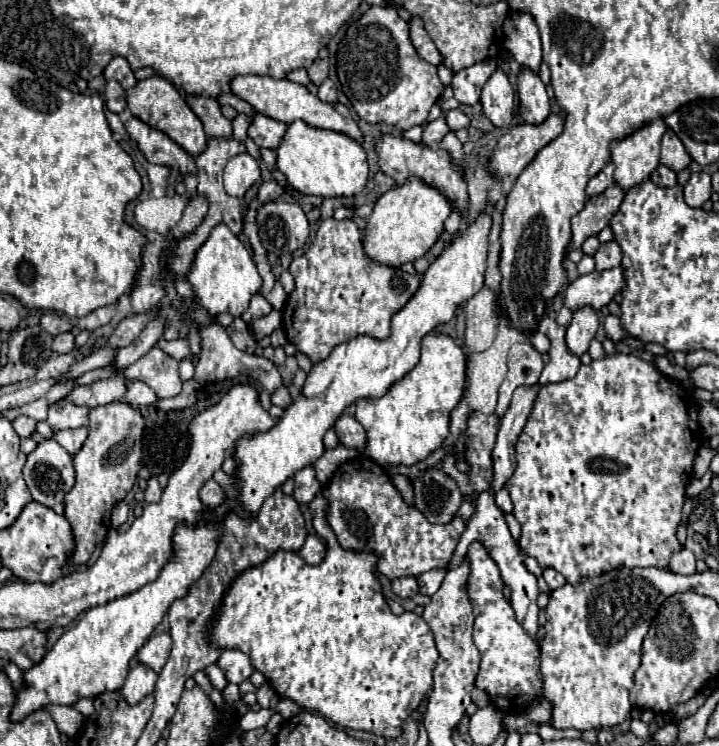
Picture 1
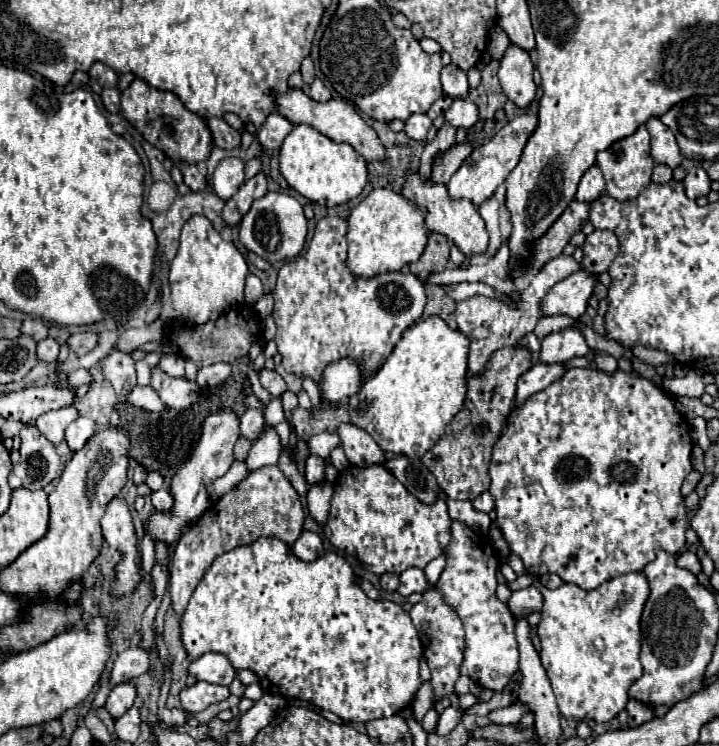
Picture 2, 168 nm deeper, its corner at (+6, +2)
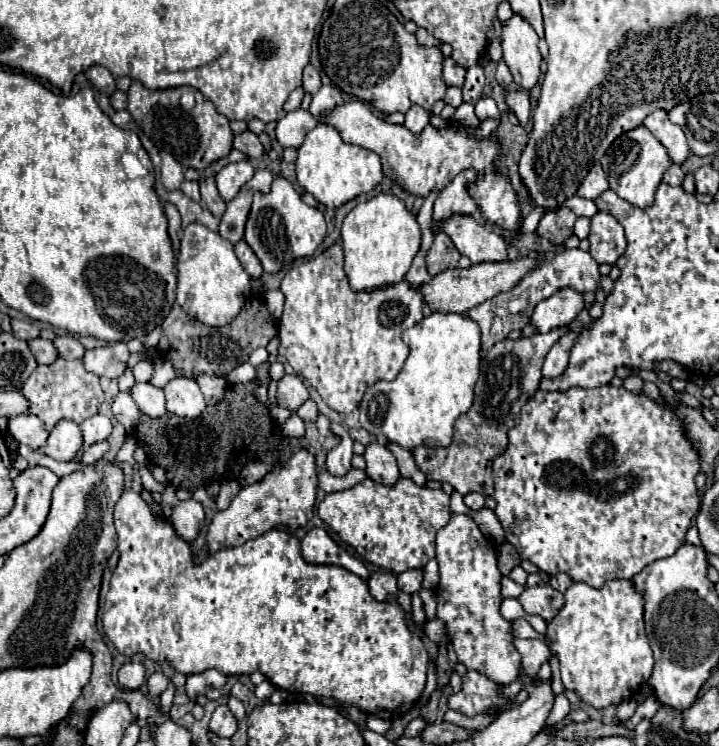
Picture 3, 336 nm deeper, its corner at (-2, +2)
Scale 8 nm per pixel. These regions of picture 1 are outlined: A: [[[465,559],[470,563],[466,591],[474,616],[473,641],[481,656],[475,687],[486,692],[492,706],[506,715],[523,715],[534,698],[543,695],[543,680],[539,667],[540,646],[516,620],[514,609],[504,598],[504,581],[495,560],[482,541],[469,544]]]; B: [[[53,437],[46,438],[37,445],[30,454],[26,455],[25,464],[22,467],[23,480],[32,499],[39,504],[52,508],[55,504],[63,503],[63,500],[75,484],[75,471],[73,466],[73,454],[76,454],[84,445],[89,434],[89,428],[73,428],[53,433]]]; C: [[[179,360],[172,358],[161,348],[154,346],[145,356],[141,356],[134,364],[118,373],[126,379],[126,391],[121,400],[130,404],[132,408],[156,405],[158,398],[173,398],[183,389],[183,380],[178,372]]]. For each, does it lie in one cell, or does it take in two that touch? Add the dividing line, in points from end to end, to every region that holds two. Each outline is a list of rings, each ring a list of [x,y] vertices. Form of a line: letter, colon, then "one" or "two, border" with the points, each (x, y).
A: one
B: two, border (52, 439), (55, 439), (72, 455)
C: two, border (126, 379), (141, 379), (159, 397)

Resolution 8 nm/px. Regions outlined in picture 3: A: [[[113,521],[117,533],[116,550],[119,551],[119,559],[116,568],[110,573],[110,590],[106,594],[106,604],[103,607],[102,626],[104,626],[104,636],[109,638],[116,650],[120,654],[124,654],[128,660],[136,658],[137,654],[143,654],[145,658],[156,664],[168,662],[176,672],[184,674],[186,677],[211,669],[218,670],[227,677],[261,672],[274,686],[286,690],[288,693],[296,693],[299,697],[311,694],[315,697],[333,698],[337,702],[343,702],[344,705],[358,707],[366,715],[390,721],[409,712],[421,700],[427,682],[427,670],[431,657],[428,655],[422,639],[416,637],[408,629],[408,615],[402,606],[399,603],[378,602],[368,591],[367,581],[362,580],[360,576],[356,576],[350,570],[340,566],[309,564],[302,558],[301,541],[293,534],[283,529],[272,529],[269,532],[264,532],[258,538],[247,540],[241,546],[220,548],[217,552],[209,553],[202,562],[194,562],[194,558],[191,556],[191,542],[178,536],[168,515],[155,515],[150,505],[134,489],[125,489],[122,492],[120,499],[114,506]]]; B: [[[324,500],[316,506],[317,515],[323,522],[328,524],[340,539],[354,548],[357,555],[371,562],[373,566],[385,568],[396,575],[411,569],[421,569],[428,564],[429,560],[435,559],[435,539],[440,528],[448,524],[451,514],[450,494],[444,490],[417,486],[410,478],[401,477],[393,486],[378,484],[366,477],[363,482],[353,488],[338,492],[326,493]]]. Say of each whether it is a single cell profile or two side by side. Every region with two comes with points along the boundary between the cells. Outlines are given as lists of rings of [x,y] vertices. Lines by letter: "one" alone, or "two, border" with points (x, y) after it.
A: one
B: one

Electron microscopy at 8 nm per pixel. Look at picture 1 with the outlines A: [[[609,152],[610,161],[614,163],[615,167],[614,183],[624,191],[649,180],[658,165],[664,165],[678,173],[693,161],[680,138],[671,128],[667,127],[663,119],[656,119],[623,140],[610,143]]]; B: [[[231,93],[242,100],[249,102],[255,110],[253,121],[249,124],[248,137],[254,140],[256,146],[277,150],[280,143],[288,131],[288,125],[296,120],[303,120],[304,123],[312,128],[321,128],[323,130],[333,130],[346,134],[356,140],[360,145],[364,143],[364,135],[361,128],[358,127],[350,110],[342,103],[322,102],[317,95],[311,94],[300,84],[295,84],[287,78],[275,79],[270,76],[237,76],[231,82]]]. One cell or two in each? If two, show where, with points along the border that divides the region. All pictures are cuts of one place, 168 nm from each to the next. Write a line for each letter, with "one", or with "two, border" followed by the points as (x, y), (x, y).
A: two, border (667, 127), (661, 136), (659, 164)
B: two, border (255, 113), (269, 115), (283, 121), (287, 125)

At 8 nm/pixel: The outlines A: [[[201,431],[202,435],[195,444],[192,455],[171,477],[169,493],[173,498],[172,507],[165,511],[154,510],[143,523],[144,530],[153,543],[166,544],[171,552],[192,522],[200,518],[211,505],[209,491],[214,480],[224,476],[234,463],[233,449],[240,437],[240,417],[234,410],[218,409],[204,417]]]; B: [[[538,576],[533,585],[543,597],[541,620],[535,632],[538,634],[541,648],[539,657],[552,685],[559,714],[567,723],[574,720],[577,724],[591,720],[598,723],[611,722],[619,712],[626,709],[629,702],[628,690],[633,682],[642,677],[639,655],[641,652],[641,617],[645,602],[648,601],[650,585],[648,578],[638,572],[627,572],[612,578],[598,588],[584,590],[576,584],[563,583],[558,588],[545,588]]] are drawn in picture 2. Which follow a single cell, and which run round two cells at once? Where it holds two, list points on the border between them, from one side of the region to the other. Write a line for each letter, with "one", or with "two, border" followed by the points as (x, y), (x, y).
A: one
B: one

